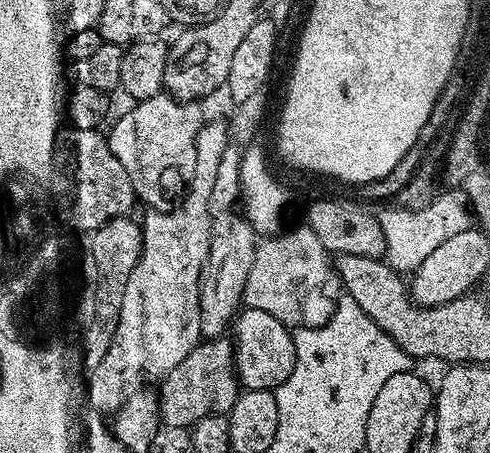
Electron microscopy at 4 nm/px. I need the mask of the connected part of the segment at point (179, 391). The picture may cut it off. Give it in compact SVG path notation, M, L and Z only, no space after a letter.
M226 337L199 342L198 346L192 349L192 353L188 353L188 357L184 357L184 361L180 361L180 365L176 365L176 369L172 369L162 376L157 393L158 414L161 422L168 427L189 429L194 426L196 421L200 421L209 415L229 416L232 405L236 405L240 394L238 372L234 369L233 342Z

